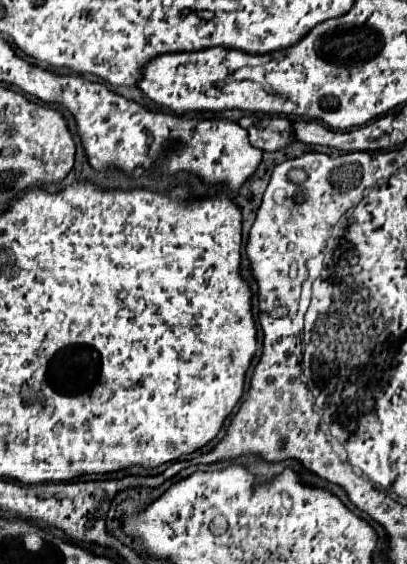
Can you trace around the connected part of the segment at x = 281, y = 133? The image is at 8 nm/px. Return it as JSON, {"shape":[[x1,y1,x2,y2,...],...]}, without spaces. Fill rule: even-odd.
{"shape":[[245,115,237,121,249,131,249,141,261,151,277,151,291,143,291,123,285,116]]}

